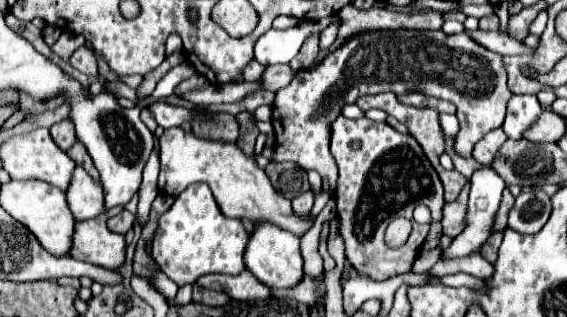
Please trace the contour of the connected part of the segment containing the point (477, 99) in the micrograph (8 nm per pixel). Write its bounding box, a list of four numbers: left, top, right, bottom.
[271,29,513,193]

